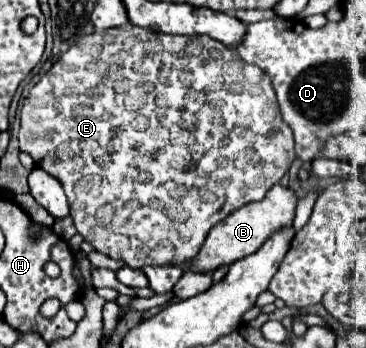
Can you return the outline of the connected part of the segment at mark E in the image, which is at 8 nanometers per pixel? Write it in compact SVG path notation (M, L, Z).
M132 26L126 28L108 28L104 32L94 32L82 36L68 52L64 52L52 68L40 78L38 84L32 86L30 94L22 106L22 124L20 124L20 150L28 152L36 166L44 168L48 174L56 176L64 186L64 192L70 202L70 216L74 220L76 230L90 242L98 252L122 260L130 268L144 266L168 266L176 264L180 268L188 266L204 246L204 240L214 224L224 220L228 214L238 210L248 202L262 200L268 188L280 182L280 178L288 172L294 162L294 138L292 130L284 124L274 88L270 88L270 78L256 66L246 64L234 50L228 50L218 40L208 36L170 36L162 32L154 32L148 28Z

